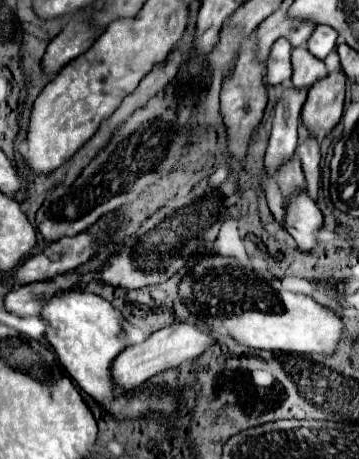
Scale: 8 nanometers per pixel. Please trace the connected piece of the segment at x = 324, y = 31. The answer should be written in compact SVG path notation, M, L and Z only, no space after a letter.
M315 26L315 32L307 40L307 48L313 56L319 60L325 60L325 56L335 48L337 32L331 26Z

